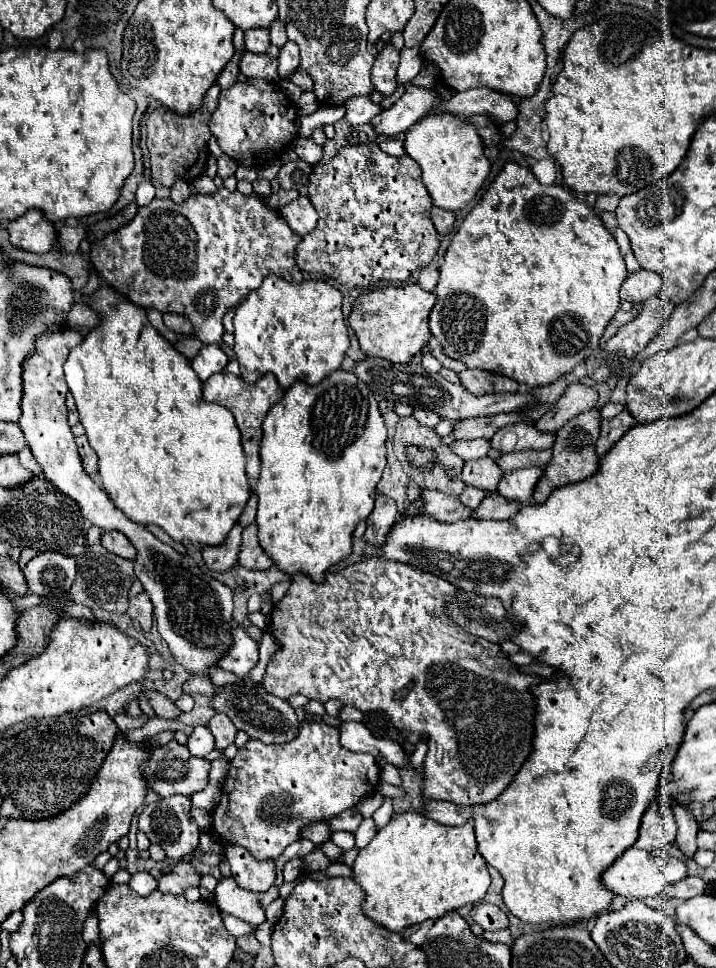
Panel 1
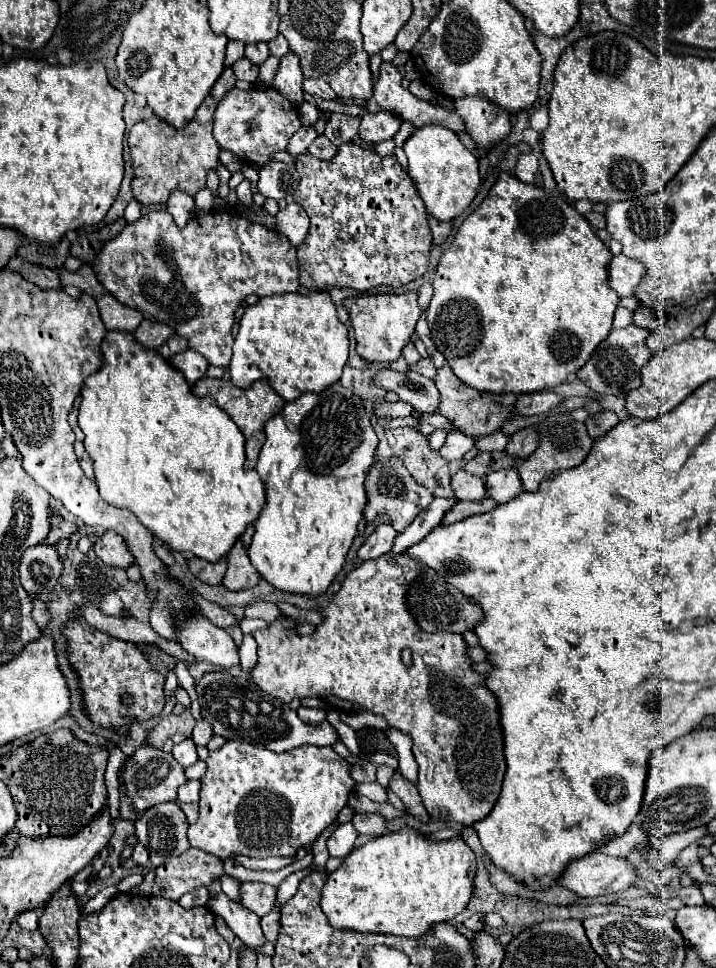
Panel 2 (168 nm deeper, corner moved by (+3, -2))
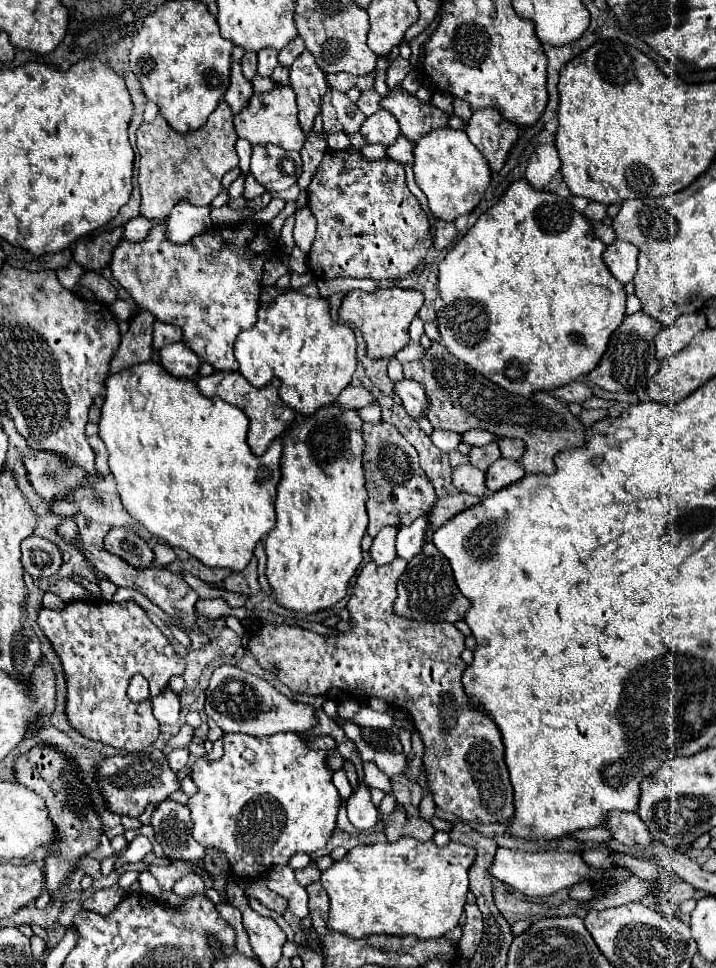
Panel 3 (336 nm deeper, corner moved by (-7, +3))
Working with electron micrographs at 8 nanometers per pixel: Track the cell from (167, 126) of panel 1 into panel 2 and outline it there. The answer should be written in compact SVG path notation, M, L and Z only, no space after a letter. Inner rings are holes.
M207 95L201 107L197 109L193 121L183 129L171 127L167 121L163 121L157 115L133 125L129 133L129 147L131 147L133 167L135 167L133 195L143 205L165 203L169 193L175 189L195 195L197 189L205 185L207 171L217 167L219 151L221 151L211 135L215 107L217 107L217 101L211 95Z

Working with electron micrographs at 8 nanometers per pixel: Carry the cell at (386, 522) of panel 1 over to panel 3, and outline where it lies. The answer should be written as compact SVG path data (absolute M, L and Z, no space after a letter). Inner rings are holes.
M387 526L373 538L373 546L371 546L369 554L375 564L389 564L395 560L395 556L397 556L395 554L395 536L397 536L397 528Z

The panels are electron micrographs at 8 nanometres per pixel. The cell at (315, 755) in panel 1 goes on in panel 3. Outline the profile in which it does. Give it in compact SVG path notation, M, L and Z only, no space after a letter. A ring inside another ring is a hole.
M291 732L267 738L225 734L223 758L207 760L203 756L191 770L191 778L199 788L199 792L187 802L193 820L193 838L205 848L215 848L227 854L231 870L239 878L247 880L261 878L271 866L287 866L289 858L297 852L313 854L323 848L335 830L337 808L341 802L339 792L331 782L333 772L325 766L325 758L331 748L335 748L335 742L329 736L303 740Z

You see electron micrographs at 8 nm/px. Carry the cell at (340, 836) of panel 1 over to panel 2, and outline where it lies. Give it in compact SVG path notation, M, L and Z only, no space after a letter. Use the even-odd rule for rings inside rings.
M351 823L339 825L327 839L327 849L331 857L345 857L351 853L353 843L357 839L357 831L353 829Z

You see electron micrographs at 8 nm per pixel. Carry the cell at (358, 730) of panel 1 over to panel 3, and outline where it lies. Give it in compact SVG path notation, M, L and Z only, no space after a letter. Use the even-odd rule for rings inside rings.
M219 666L211 676L205 696L207 696L205 700L207 718L215 720L225 734L241 732L261 738L279 732L307 732L317 724L313 706L287 700L287 696L277 692L269 682L265 682L255 674L243 672L237 666Z

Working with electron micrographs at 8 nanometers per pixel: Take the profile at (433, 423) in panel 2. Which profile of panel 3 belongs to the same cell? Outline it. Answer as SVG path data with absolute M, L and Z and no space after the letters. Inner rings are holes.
M403 378L399 382L393 382L393 390L403 400L403 408L407 410L407 414L411 418L417 418L417 416L425 414L425 410L427 410L427 396L423 392L423 386L419 386L419 382Z

